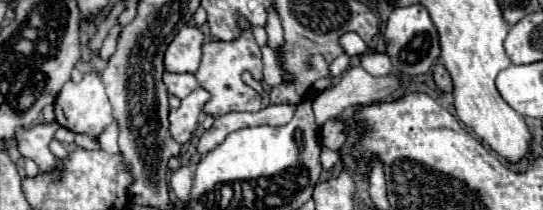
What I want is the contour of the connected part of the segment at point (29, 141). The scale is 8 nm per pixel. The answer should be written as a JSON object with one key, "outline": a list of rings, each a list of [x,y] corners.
{"outline":[[[40,123],[30,129],[18,129],[16,141],[18,141],[18,149],[22,157],[32,159],[42,173],[62,173],[64,171],[64,165],[52,155],[48,147],[58,127],[60,127],[58,123],[52,123],[52,125]]]}

